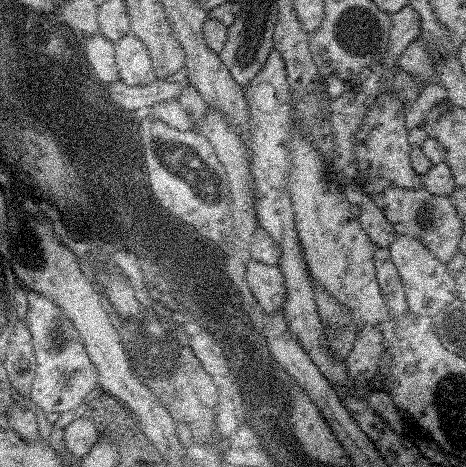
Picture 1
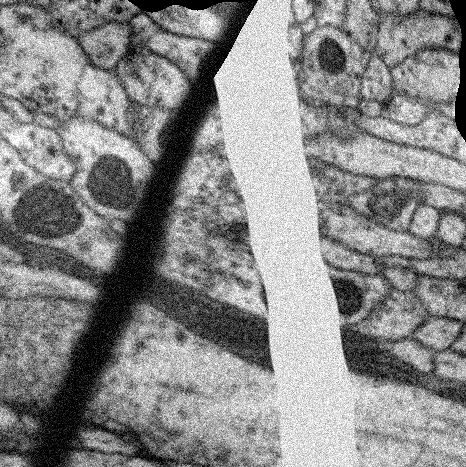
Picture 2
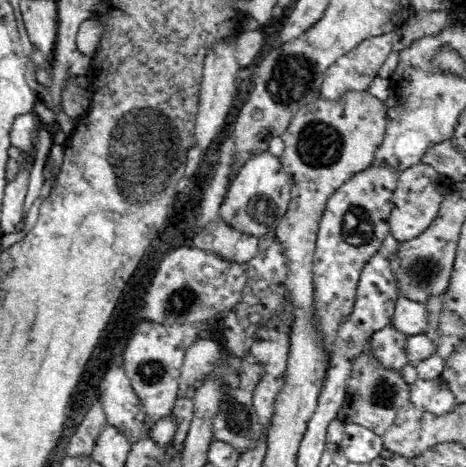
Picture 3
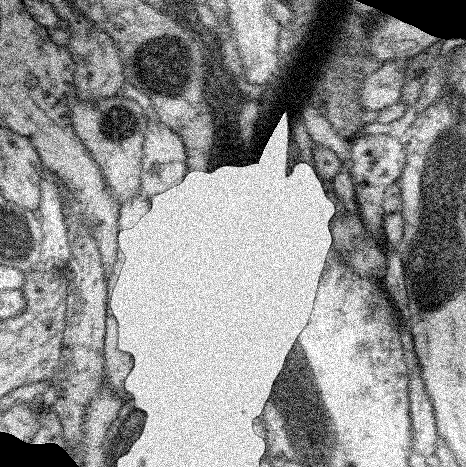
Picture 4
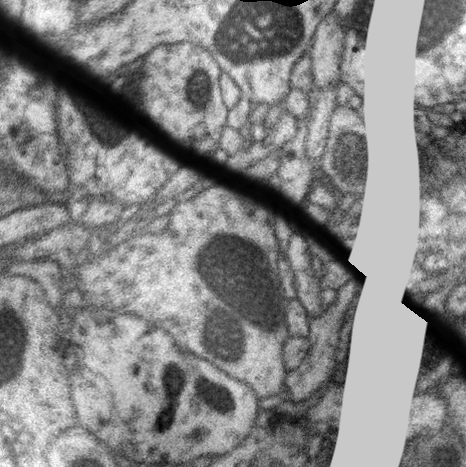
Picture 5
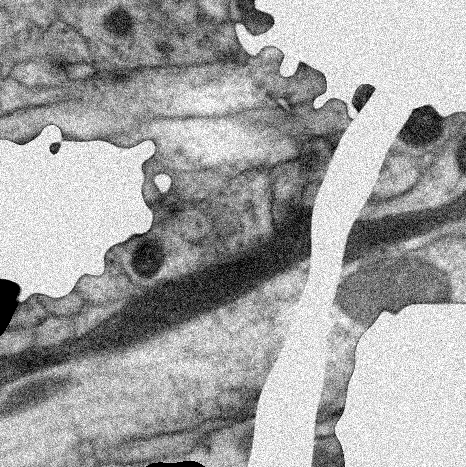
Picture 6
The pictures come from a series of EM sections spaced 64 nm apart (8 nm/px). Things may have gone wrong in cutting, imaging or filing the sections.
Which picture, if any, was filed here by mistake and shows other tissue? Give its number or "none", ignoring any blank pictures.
5

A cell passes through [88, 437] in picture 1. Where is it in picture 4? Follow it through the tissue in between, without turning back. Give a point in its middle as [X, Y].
[381, 93]

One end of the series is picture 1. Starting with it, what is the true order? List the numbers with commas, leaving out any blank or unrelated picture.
1, 4, 6, 2, 3

